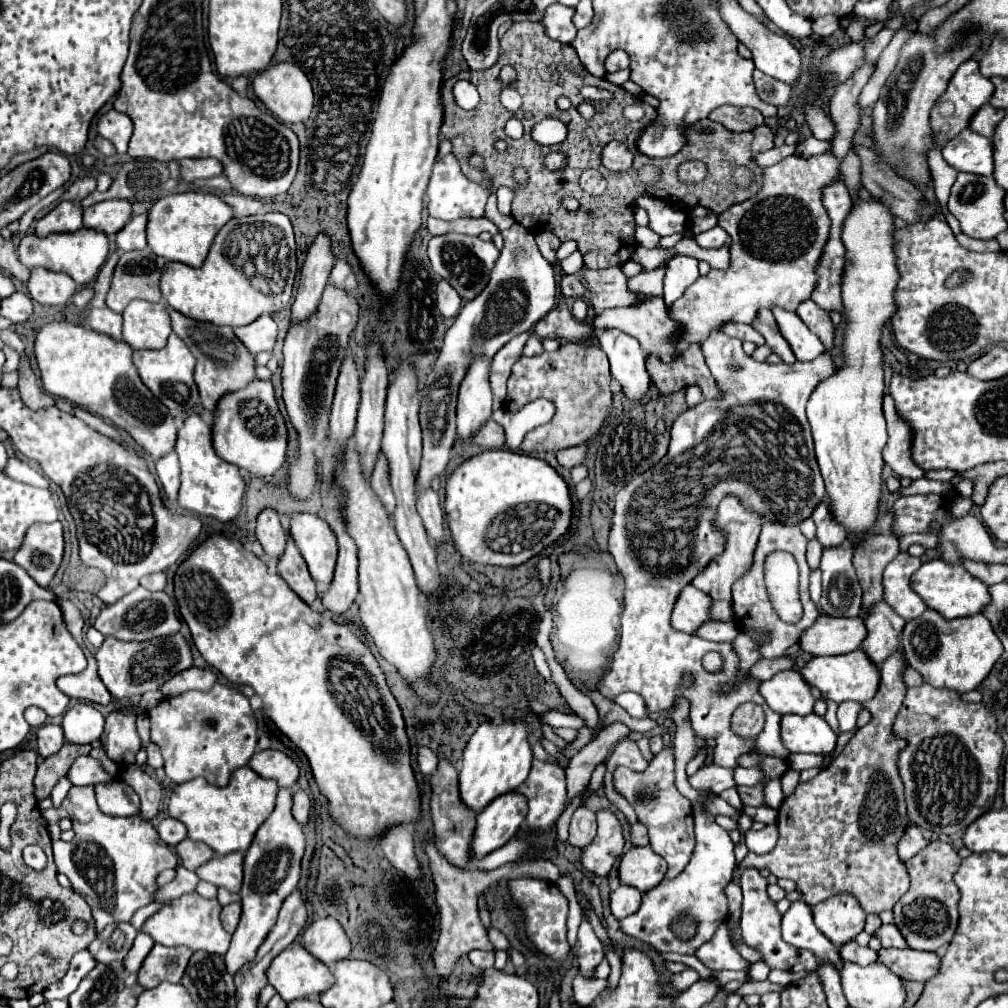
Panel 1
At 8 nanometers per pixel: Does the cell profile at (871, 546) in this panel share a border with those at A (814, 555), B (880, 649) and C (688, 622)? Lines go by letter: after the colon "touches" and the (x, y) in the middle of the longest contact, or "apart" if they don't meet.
A: apart
B: touches (872, 607)
C: apart

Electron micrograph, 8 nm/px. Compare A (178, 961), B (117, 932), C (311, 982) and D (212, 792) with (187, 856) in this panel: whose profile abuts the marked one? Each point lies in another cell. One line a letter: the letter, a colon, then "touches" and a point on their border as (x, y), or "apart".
A: apart
B: apart
C: apart
D: touches (202, 842)

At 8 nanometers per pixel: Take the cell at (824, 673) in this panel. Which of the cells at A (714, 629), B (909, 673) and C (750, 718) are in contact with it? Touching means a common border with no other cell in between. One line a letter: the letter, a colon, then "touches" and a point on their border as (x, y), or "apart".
A: apart
B: apart
C: apart

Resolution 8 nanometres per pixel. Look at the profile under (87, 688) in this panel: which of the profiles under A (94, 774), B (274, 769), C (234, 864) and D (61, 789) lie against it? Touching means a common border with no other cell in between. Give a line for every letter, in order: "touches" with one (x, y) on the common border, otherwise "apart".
A: apart
B: apart
C: apart
D: apart

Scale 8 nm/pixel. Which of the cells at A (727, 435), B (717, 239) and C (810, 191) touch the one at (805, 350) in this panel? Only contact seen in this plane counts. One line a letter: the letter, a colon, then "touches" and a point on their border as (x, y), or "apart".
A: touches (810, 360)
B: apart
C: touches (784, 309)

